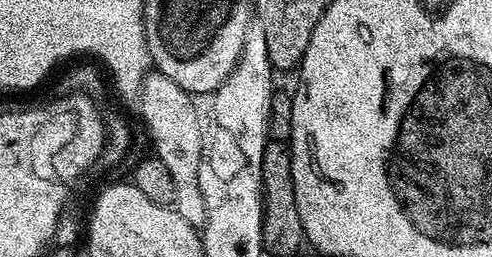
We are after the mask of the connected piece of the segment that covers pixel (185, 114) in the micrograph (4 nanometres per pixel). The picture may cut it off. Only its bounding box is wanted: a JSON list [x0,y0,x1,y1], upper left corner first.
[136,69,207,229]

